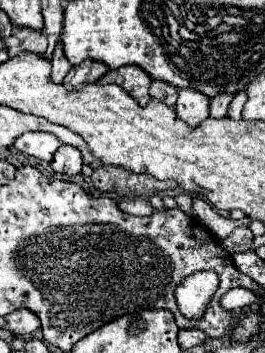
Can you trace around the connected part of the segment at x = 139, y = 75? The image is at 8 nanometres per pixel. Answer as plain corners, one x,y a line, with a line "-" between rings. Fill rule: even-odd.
123,66
117,70
107,70
107,74
103,78
99,78
99,82
101,84
117,84
117,86
125,88
141,106
145,106
151,98
149,96
151,78
139,66

